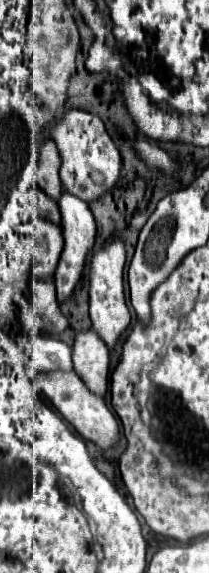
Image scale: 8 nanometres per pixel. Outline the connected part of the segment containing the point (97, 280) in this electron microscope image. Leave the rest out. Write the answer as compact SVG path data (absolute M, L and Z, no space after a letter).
M120 239L104 245L100 251L96 251L90 259L90 319L96 329L96 333L102 337L102 341L108 347L114 347L122 331L130 325L130 311L126 307L124 299L124 265L126 265L126 249Z

